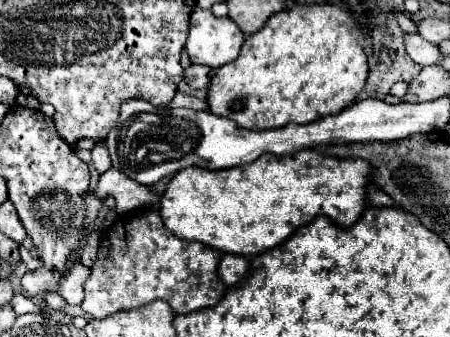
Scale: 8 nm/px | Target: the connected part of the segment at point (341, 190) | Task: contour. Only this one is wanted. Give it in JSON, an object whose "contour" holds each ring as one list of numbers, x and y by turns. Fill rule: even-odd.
{"contour":[[314,148,284,156,264,154,252,164,234,166,226,170,204,170,190,166,176,172,170,180,166,192,160,198,160,214,164,218,166,228,180,238,198,240,210,248,252,258,270,248,276,248,280,242,290,238,292,232,310,224,316,216,326,216,336,222,336,226,352,226,368,206,368,174,372,174,372,166,368,166,368,162,364,162,362,158,326,156]]}

